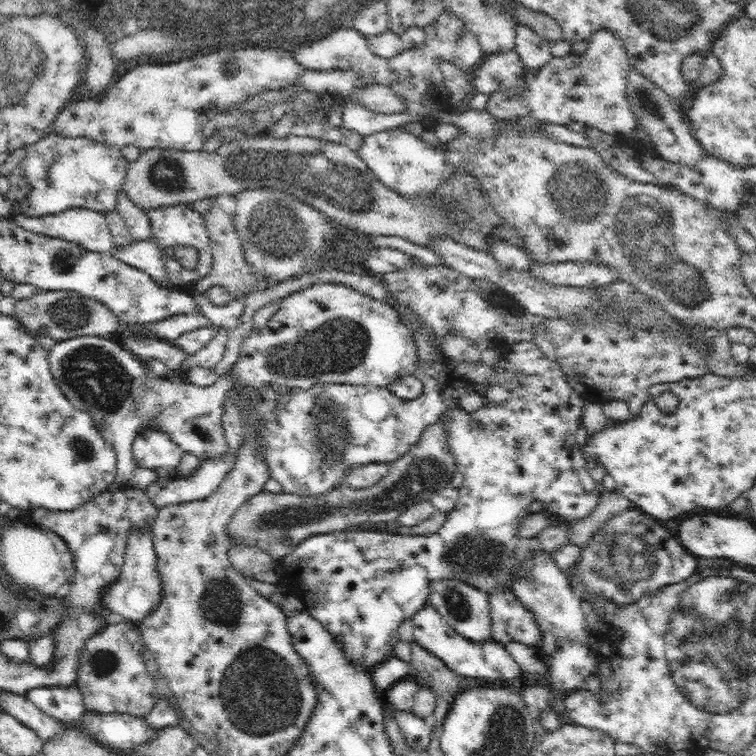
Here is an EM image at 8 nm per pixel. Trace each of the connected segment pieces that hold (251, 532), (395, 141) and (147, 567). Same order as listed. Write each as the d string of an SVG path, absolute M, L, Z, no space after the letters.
M438 421L424 428L420 440L410 446L402 458L390 463L388 474L371 487L357 489L342 484L317 497L266 490L251 496L238 507L228 522L226 531L230 544L258 546L268 551L274 560L280 560L308 537L351 530L360 524L398 519L409 506L424 500L430 501L434 492L450 486L458 467L446 432L446 421Z
M403 127L382 130L372 136L363 136L362 148L358 150L359 158L373 171L378 183L395 190L405 198L434 194L434 191L454 174L460 173L452 169L444 161L444 152L441 148L427 146Z
M142 528L132 529L126 544L126 557L116 582L103 588L99 600L103 608L110 610L114 617L138 624L152 614L162 598L161 580L157 571L156 551L151 532Z

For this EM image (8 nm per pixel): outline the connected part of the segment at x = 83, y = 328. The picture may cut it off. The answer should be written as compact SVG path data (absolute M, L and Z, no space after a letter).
M43 291L27 299L15 302L14 316L34 335L45 335L55 341L64 341L77 336L104 337L115 332L120 324L112 311L101 302L78 293Z

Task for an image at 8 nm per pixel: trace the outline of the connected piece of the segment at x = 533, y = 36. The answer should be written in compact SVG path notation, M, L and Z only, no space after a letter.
M518 24L515 28L515 47L520 51L523 66L540 68L550 60L550 56L544 52L542 42L543 38L529 26Z

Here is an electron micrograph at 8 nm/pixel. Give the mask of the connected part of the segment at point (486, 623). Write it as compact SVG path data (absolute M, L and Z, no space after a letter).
M440 578L432 582L428 604L443 616L443 620L452 626L463 638L472 642L493 641L492 620L489 610L488 594L453 578Z

